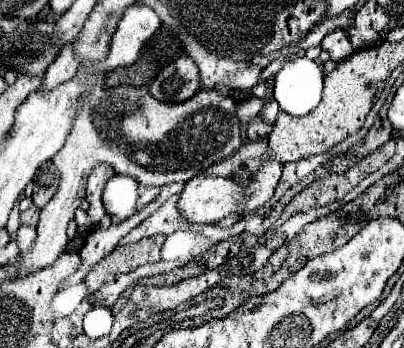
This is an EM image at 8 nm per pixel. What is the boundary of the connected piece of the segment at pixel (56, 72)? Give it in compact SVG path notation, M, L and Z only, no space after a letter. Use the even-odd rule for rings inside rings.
M68 43L66 49L62 49L60 57L48 67L48 71L46 71L46 75L44 75L42 91L50 93L50 91L56 89L58 85L72 81L74 75L76 75L76 67L78 67L78 61L76 61L76 57L74 57L74 45Z

